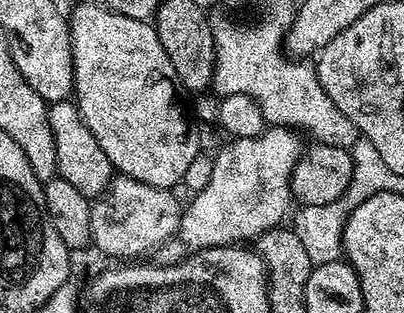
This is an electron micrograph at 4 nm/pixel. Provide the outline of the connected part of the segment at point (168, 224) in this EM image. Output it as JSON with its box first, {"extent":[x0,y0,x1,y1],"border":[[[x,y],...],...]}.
{"extent":[90,176,183,259],"border":[[[115,176],[106,192],[91,204],[92,235],[90,240],[93,248],[107,253],[110,257],[128,257],[124,259],[138,259],[141,253],[153,254],[165,241],[169,241],[178,232],[178,224],[182,222],[183,202],[174,198],[175,194],[169,189],[152,187],[148,183],[140,183],[131,177]]]}

